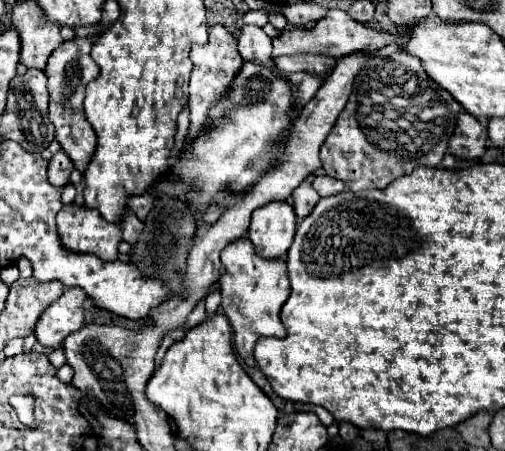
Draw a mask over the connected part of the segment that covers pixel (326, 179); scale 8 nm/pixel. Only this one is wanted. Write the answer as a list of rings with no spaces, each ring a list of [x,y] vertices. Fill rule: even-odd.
[[[319,175],[319,177],[315,177],[315,181],[313,181],[313,189],[315,189],[321,197],[329,197],[329,195],[333,195],[333,193],[339,193],[339,191],[343,191],[345,187],[347,187],[345,181],[333,179],[333,177],[329,177],[329,175]]]

